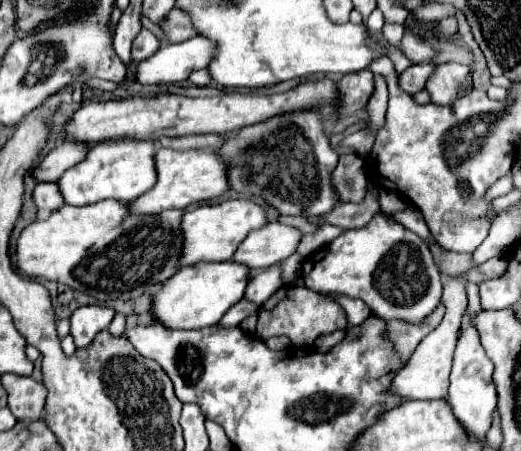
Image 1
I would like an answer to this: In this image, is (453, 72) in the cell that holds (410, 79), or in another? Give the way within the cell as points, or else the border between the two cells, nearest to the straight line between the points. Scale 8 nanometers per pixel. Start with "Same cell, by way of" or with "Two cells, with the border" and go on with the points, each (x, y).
Two cells, with the border (425, 88), (426, 81), (428, 80), (428, 77), (430, 77), (430, 75), (434, 72), (435, 66)

